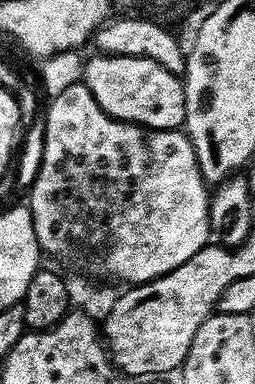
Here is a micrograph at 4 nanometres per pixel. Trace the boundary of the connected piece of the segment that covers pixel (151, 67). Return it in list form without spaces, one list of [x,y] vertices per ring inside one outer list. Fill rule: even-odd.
[[[100,52],[93,56],[85,58],[80,81],[85,92],[96,99],[108,116],[144,129],[181,130],[185,126],[186,86],[179,74],[168,72],[160,63],[147,57]]]

